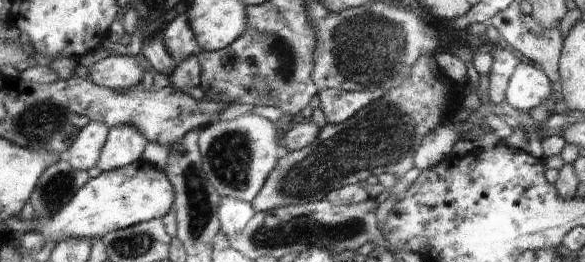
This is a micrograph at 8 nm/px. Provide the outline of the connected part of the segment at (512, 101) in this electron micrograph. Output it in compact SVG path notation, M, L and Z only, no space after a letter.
M519 63L514 67L506 89L506 101L515 109L528 112L544 105L552 94L550 79L533 64Z

